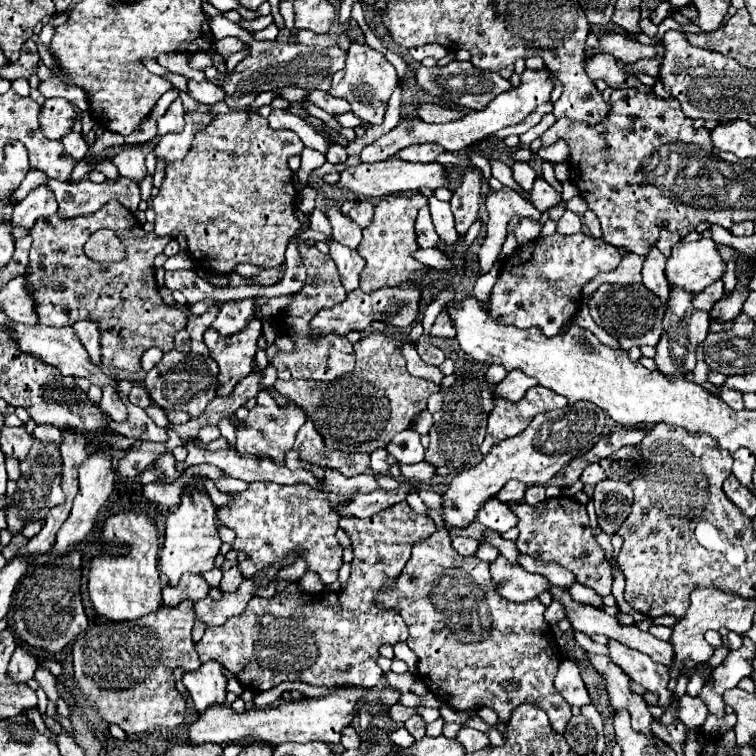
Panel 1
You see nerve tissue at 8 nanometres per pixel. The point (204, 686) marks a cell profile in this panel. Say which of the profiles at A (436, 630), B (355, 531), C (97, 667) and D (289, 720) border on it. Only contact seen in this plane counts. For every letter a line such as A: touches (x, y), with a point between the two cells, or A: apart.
A: apart
B: touches (217, 660)
C: touches (194, 668)
D: touches (210, 704)

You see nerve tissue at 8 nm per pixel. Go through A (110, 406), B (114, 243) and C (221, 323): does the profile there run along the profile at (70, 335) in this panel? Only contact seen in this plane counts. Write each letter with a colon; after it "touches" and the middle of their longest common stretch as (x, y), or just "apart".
A: touches (108, 384)
B: apart
C: apart

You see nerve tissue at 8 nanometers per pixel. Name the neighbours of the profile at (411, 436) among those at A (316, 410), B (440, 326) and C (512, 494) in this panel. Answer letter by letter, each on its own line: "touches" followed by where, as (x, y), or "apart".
A: touches (396, 434)
B: apart
C: apart

